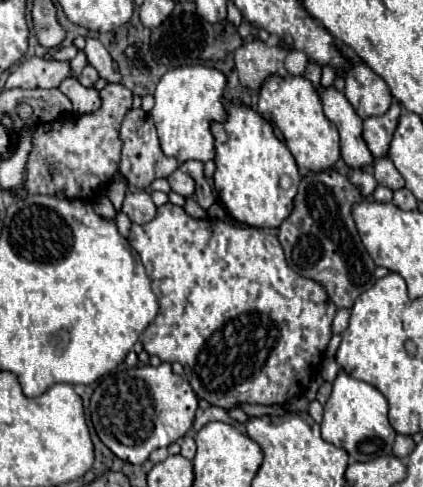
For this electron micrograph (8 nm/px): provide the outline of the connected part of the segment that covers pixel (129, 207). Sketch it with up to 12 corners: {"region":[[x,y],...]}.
{"region":[[143,190],[127,192],[123,212],[135,224],[155,218],[155,204]]}

